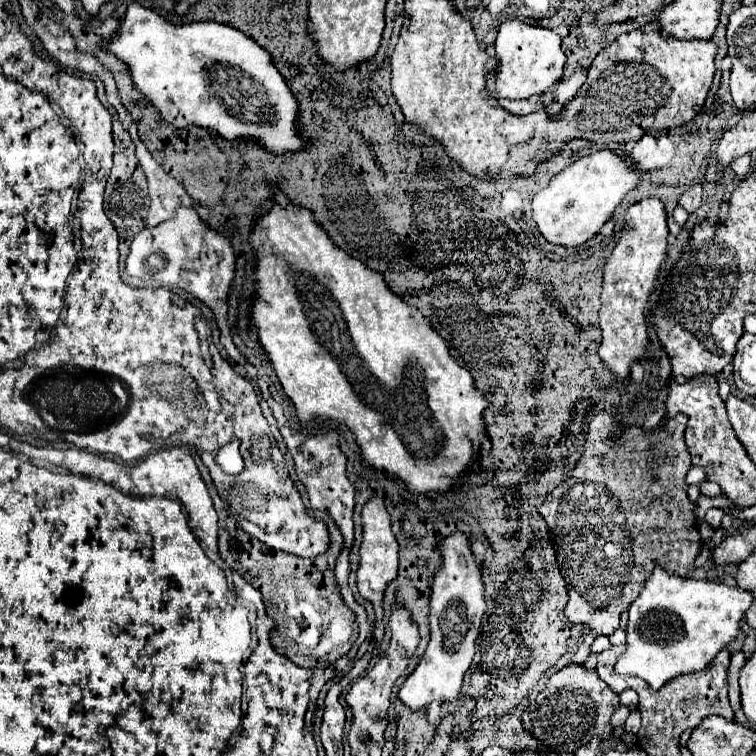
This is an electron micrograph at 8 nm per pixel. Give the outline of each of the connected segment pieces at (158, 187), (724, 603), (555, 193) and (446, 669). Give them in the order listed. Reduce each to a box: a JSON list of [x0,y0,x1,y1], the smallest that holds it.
[[127,125,193,227],[615,567,753,689],[533,149,643,247],[399,531,485,711]]

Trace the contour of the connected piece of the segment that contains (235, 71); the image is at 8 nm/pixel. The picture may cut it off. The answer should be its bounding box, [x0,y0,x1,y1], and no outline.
[105,3,305,153]

